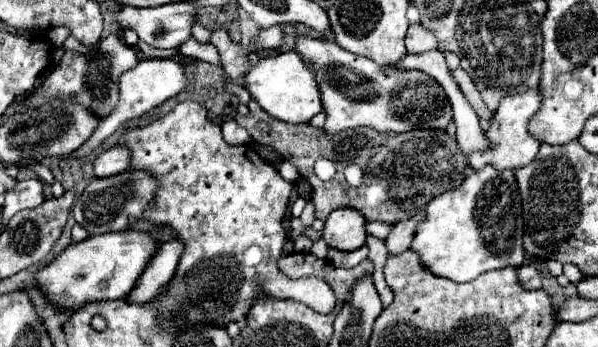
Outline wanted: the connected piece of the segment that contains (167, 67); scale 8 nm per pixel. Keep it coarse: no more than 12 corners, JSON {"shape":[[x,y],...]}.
{"shape":[[141,60],[119,78],[119,102],[71,156],[97,150],[121,124],[185,88],[173,60]]}

